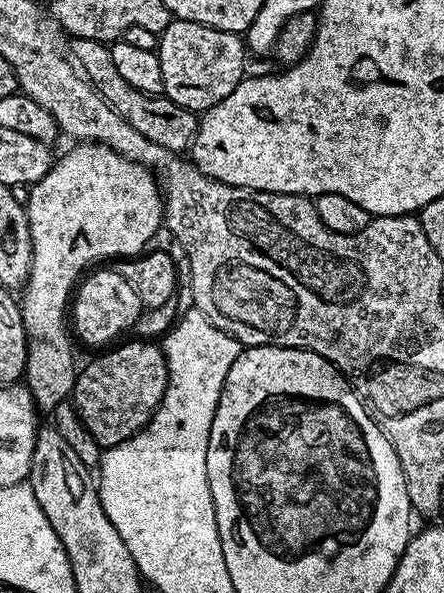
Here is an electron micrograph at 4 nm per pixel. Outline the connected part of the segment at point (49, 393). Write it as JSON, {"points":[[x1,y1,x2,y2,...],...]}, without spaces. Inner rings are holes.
{"points":[[79,142,66,156,55,158,54,163,44,173,44,177,39,183,33,184,29,188,30,200,25,200,26,216,30,222,30,232,32,233,32,265,30,273,26,276,26,285,20,292,20,306,22,309,22,320,26,326,26,374,24,376,24,385,29,389,30,395,34,398,35,408,42,413,53,413,56,405,67,402,71,398,74,390,74,380,76,378,76,366,74,367,74,351,70,348,70,339,66,336,66,327,68,331,68,300,79,282,80,276,87,270,89,263,94,263,97,259,110,259,113,255,117,257,134,257,147,250,148,244,153,240,158,228,164,223,164,196,158,186,157,178,149,166,141,163,134,163,126,159,120,153,116,153,112,148,105,147,103,143,83,143]]}

